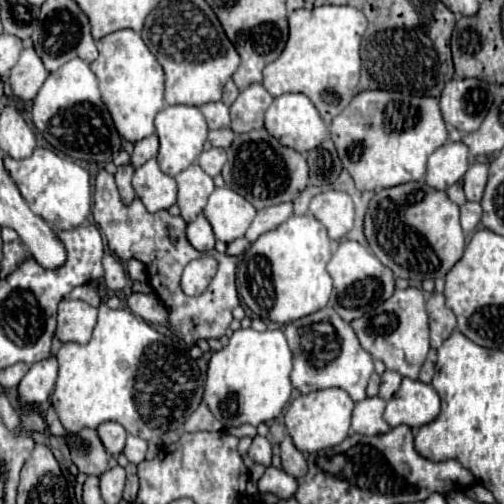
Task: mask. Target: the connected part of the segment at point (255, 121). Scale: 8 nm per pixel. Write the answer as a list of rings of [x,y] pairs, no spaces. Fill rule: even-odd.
[[[250,84],[246,90],[240,92],[236,102],[230,106],[232,130],[236,134],[242,134],[254,128],[262,128],[262,118],[270,102],[272,96],[266,92],[262,84]]]

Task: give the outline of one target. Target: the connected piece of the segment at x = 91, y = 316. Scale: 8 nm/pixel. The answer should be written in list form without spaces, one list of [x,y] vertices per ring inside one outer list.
[[[64,298],[58,304],[58,328],[56,338],[60,342],[86,344],[92,338],[98,310],[82,300]]]

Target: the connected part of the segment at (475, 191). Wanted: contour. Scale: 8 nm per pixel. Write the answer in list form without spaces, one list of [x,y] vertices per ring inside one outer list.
[[[484,162],[472,164],[468,168],[468,172],[464,174],[464,194],[466,194],[466,198],[472,200],[472,202],[480,202],[482,192],[486,188],[486,180],[488,180],[488,166]]]

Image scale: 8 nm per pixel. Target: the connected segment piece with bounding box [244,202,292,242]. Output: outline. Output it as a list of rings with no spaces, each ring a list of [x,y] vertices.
[[[284,202],[282,206],[270,206],[266,210],[258,210],[256,212],[256,218],[250,224],[250,228],[248,228],[248,232],[246,232],[244,238],[248,242],[254,242],[260,234],[278,228],[290,216],[292,216],[292,204],[290,202]]]

